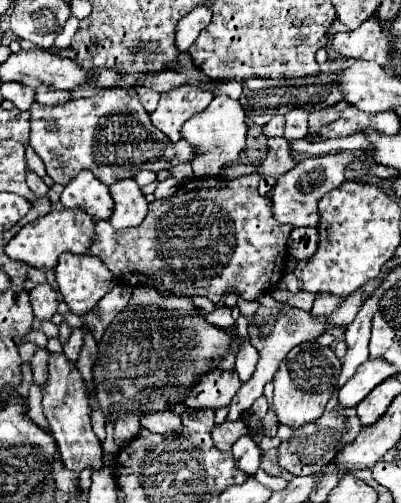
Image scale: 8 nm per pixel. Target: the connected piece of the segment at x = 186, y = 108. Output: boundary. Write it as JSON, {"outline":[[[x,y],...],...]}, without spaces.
{"outline":[[[182,85],[178,89],[172,89],[164,95],[160,95],[158,109],[150,113],[150,121],[154,127],[158,127],[162,133],[170,137],[172,143],[178,143],[182,125],[196,113],[204,111],[208,103],[214,99],[210,91],[196,89],[190,85]]]}

